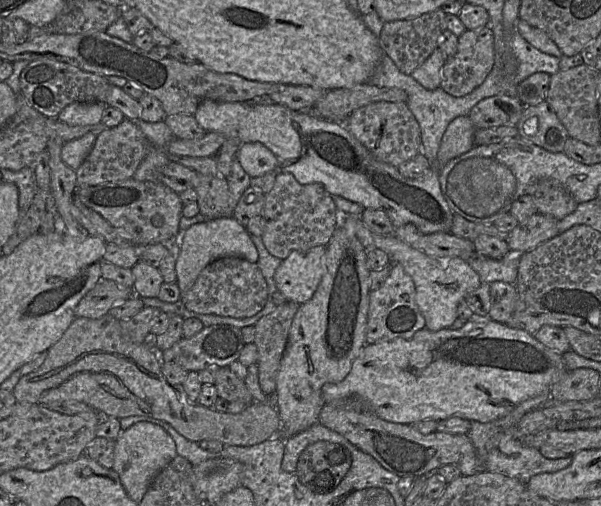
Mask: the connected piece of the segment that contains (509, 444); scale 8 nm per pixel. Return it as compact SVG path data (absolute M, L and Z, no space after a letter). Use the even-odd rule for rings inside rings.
M550 389L523 401L502 418L486 423L471 422L467 435L476 450L482 471L498 473L508 478L516 478L526 485L537 474L558 472L571 464L574 455L567 455L559 459L548 459L537 448L527 446L521 440L514 438L514 427L523 416L538 409L549 399Z

